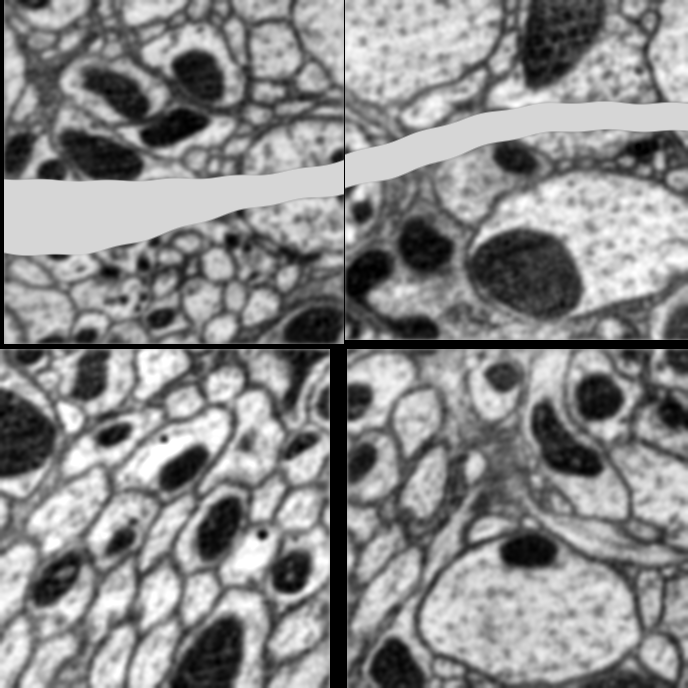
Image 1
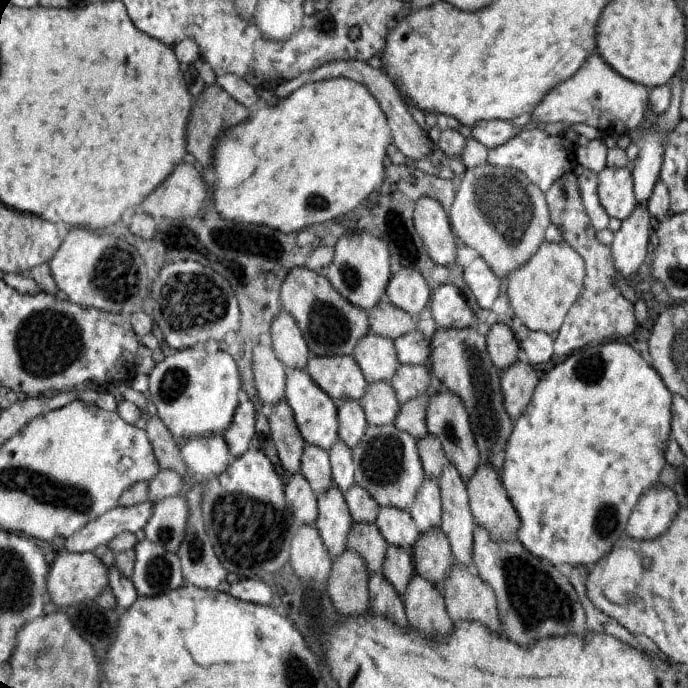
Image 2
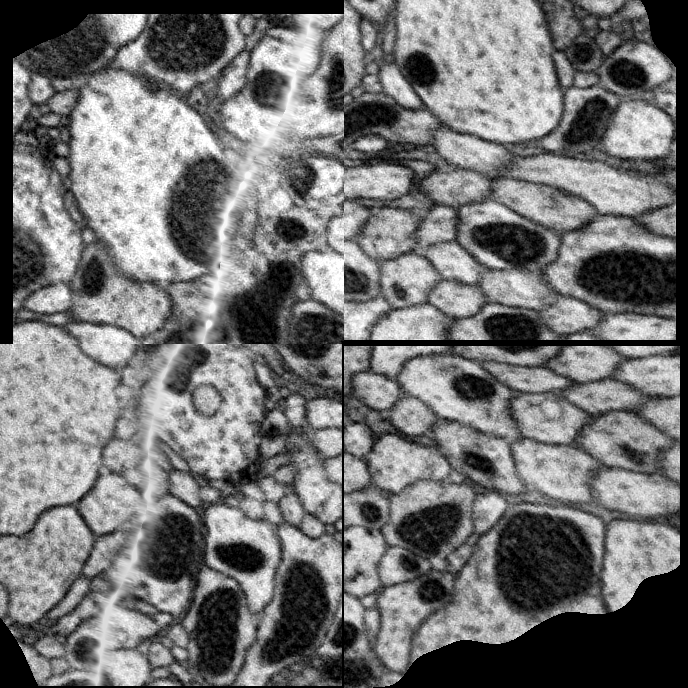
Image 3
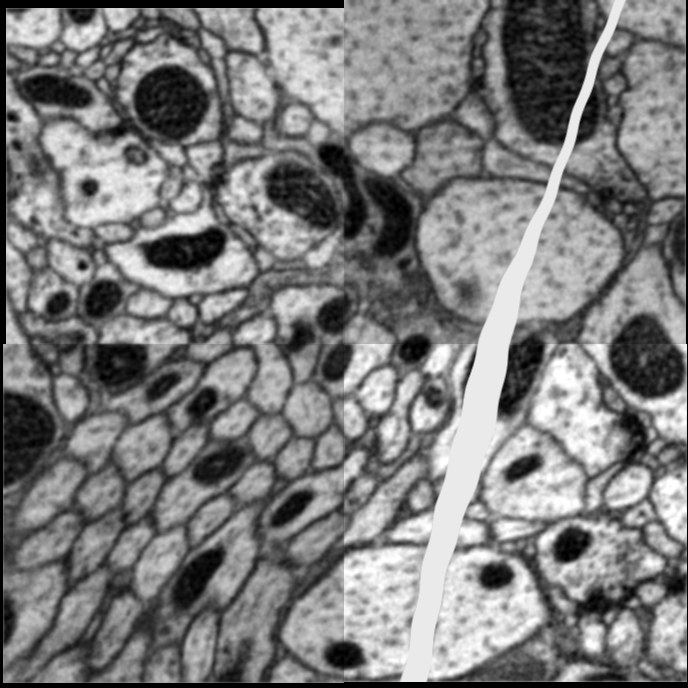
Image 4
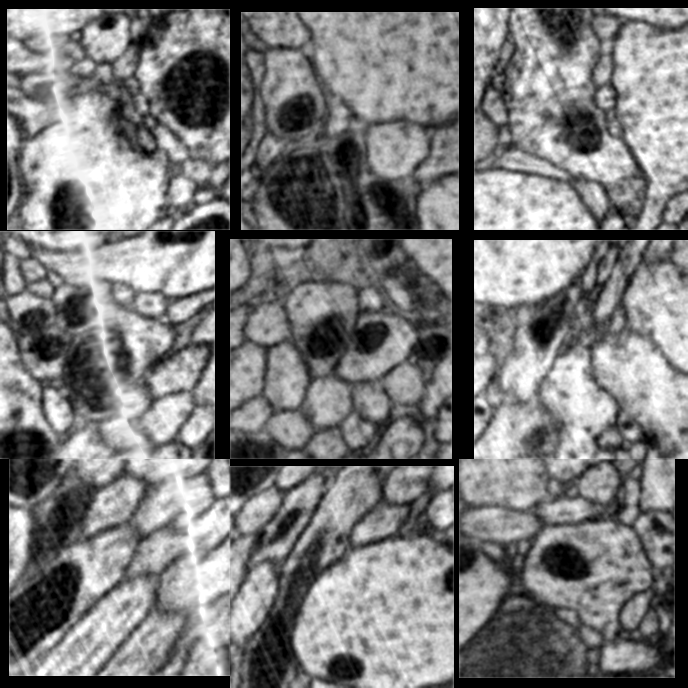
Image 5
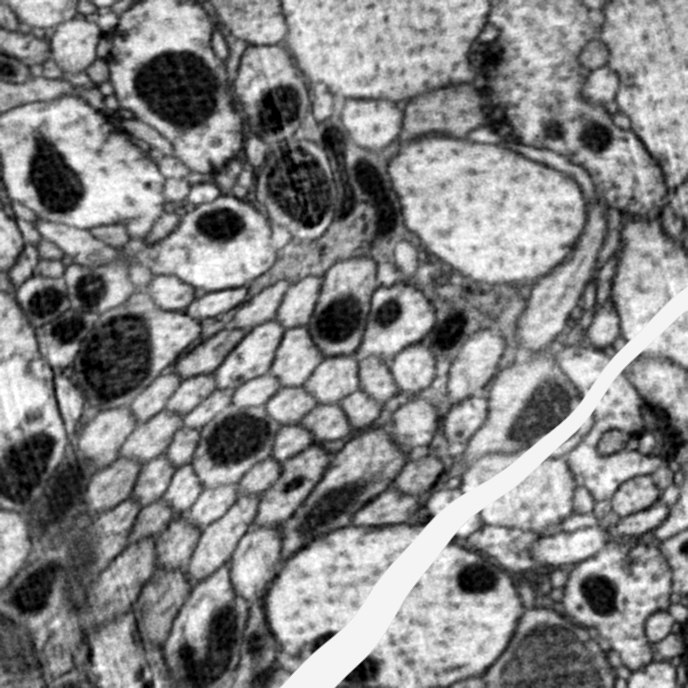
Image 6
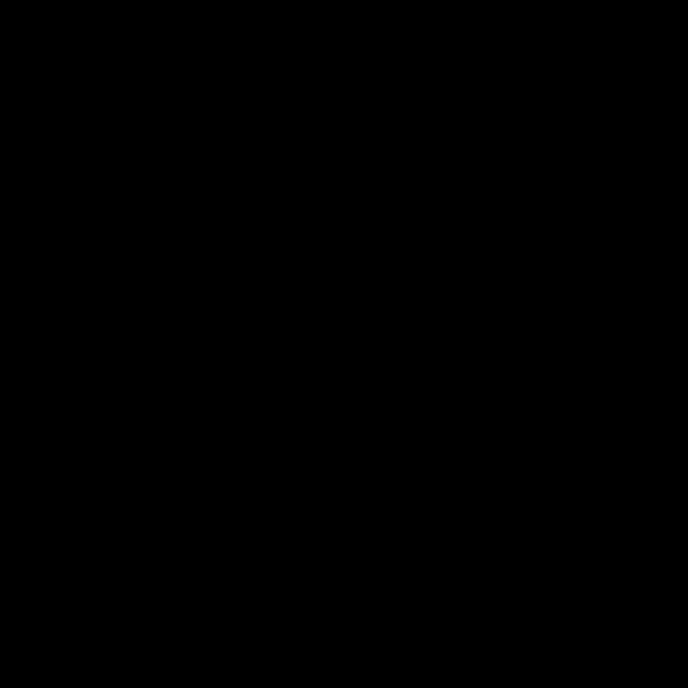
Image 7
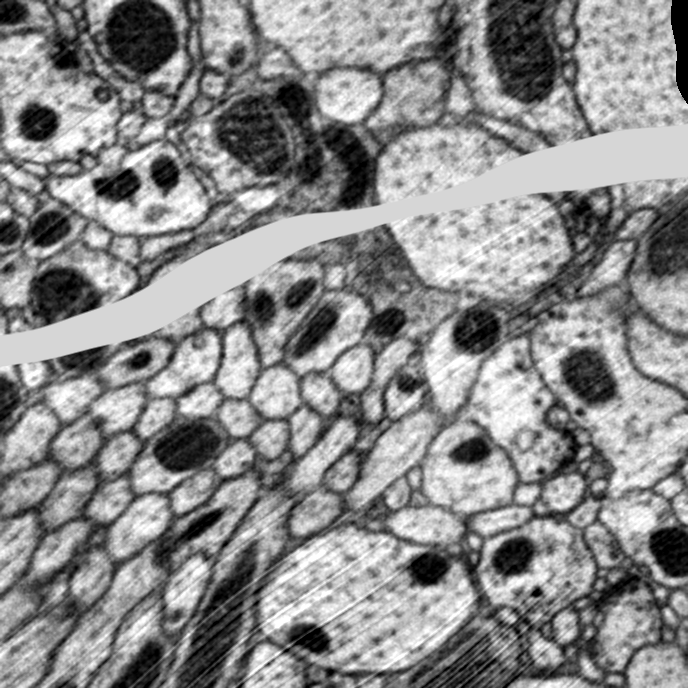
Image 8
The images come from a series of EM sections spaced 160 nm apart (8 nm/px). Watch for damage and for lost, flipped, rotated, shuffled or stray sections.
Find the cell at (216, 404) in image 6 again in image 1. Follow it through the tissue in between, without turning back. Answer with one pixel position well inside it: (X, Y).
(160, 541)

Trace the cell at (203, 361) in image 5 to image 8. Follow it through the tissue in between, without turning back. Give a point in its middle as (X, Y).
(139, 363)

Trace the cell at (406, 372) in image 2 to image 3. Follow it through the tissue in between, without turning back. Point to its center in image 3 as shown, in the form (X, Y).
(452, 261)

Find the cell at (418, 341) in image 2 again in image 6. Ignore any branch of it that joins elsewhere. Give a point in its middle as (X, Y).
(362, 411)

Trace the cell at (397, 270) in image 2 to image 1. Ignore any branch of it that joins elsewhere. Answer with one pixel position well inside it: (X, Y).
(418, 415)

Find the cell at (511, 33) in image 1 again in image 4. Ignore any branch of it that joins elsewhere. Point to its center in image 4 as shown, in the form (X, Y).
(498, 159)

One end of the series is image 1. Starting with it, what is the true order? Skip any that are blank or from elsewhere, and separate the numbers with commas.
1, 3, 4, 8, 5, 6, 2

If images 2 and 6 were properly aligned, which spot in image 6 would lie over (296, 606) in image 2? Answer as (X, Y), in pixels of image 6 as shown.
(81, 442)

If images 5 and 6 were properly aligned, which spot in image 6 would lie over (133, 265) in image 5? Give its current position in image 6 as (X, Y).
(158, 261)

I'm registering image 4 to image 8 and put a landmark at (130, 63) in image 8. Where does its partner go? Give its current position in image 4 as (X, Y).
(164, 126)

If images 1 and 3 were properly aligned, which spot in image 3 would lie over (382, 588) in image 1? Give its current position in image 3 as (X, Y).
(518, 176)

